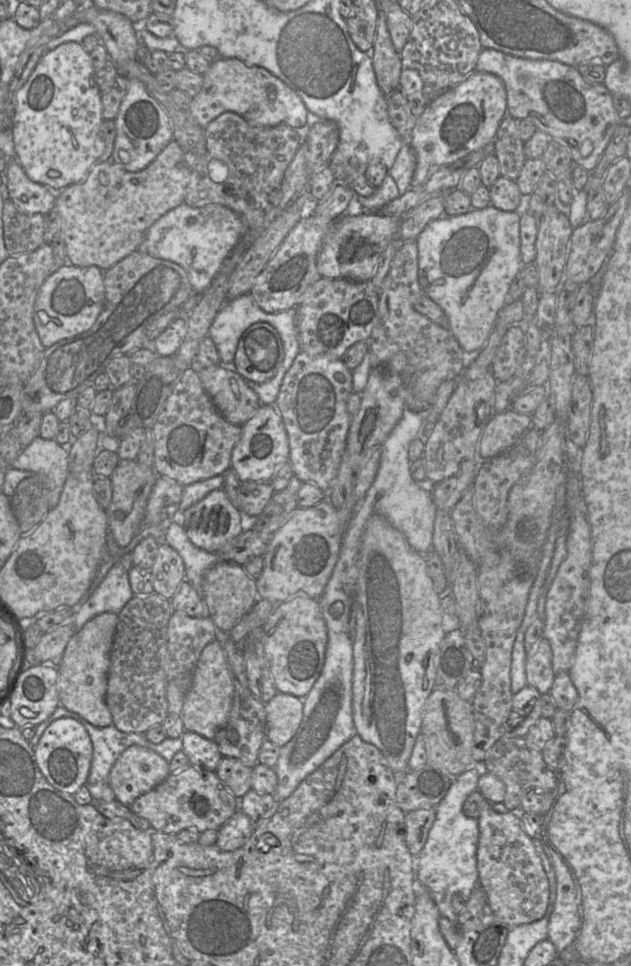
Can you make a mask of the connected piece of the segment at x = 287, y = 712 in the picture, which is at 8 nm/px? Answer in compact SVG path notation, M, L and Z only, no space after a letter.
M278 692L265 704L266 739L278 747L287 744L301 723L303 707L301 698Z

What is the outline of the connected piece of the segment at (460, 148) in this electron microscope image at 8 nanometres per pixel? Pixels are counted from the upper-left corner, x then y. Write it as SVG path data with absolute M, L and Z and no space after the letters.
M475 70L464 81L457 84L453 88L445 91L439 97L434 99L428 106L426 106L422 114L418 117L416 125L410 137L410 145L413 148L416 155L416 167L411 181L411 186L416 187L423 184L427 180L429 175L439 166L452 164L457 160L467 156L468 154L484 148L487 145L493 144L493 151L494 151L494 139L495 139L497 130L500 126L500 123L503 120L503 118L506 116L506 114L507 114L507 95L506 95L504 83L501 78L499 78L497 75L492 73L478 72Z

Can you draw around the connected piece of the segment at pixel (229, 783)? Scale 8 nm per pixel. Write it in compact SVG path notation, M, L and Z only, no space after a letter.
M222 757L215 773L233 796L241 799L251 790L252 768L238 759Z

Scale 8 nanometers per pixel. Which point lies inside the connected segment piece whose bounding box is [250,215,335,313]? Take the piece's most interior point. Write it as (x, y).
(292, 269)

